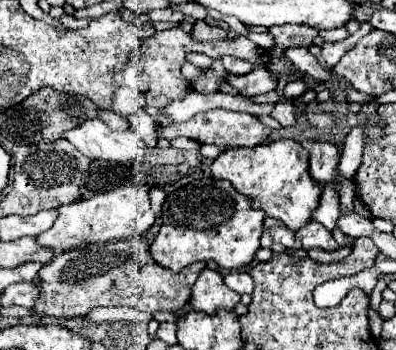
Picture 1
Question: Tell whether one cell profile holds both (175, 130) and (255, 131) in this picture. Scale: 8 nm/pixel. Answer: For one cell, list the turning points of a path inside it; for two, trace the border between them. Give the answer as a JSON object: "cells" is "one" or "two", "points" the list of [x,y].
{"cells":"one","points":[[215,128]]}

